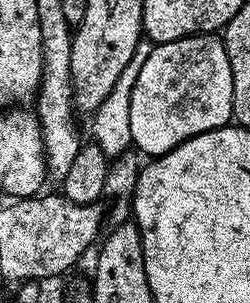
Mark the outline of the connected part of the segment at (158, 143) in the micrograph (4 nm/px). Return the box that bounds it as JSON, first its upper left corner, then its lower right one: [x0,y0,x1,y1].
[131,34,207,157]

